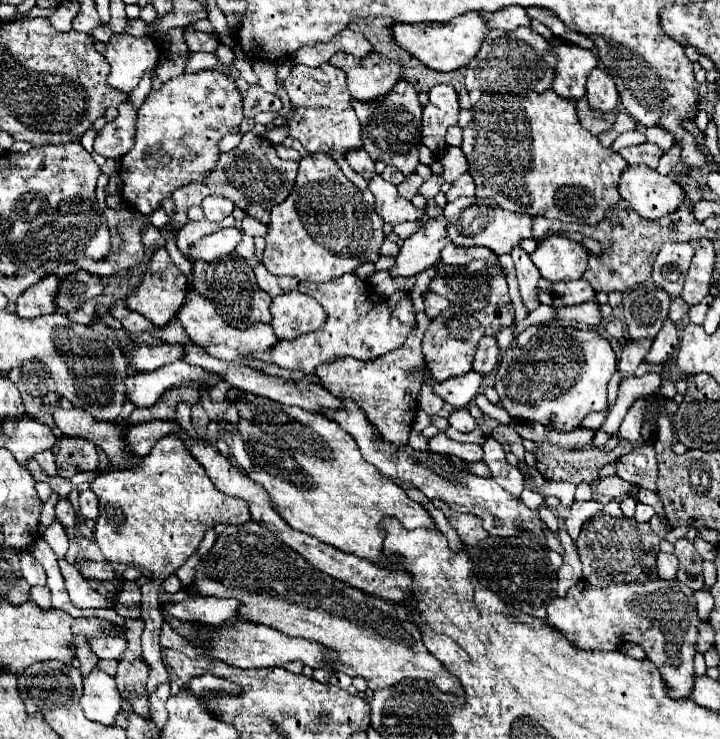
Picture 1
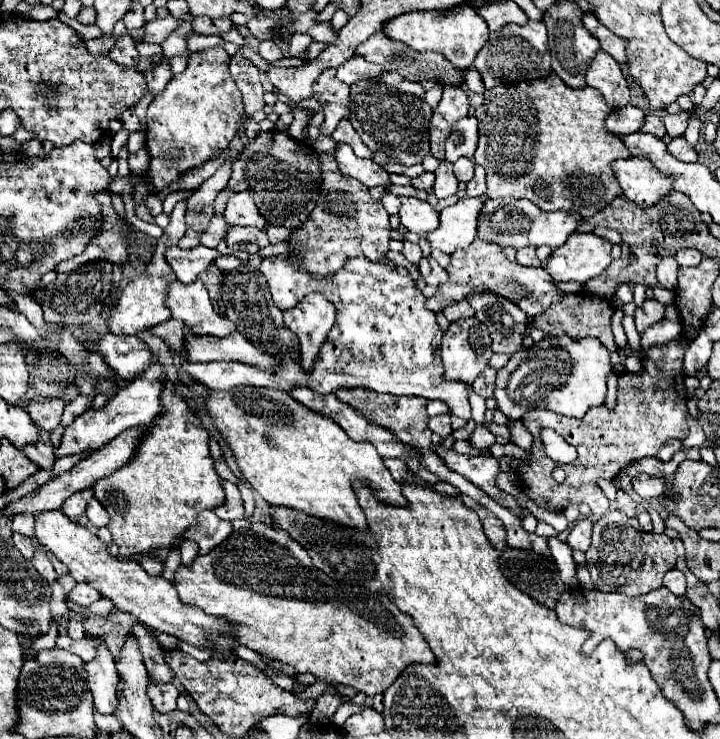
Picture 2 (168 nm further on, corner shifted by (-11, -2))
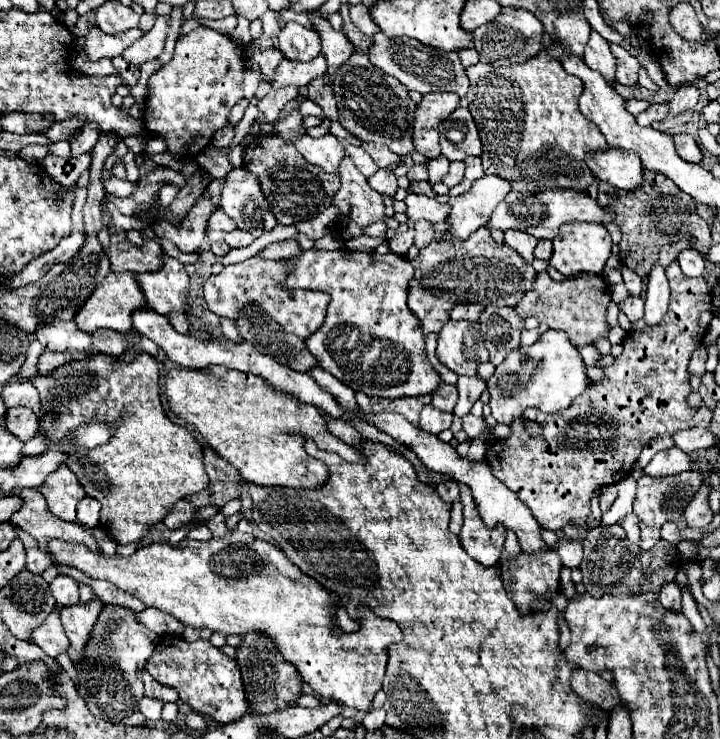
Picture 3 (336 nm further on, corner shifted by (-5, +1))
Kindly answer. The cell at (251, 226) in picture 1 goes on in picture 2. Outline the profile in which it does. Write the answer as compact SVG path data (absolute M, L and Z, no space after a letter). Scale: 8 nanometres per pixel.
M234 227L228 233L228 247L232 247L238 241L248 241L248 243L256 243L258 247L266 247L268 243L268 235L266 231L260 231L256 227Z

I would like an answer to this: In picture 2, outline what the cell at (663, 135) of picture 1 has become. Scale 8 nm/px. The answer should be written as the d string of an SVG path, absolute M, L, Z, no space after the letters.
M682 111L682 113L678 113L678 115L664 115L662 121L664 121L664 125L666 125L666 133L668 133L672 139L682 137L684 131L686 131L686 125L688 125L688 117L690 117L688 111Z

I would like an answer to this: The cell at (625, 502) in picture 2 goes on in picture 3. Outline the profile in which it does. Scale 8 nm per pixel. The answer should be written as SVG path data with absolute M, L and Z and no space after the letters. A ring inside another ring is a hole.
M611 484L601 488L600 508L603 513L610 508L616 497L617 497L617 488L615 484ZM608 492L612 492L612 494L608 494Z

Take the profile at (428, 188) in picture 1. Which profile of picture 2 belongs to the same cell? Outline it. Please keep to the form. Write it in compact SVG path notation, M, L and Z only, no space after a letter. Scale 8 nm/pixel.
M442 161L440 167L436 169L436 185L434 185L434 195L438 199L446 199L458 191L458 181L452 171L450 161Z

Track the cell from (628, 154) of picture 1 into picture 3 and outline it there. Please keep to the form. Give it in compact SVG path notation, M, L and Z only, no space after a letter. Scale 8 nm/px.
M678 134L678 136L674 136L674 142L676 142L676 152L680 158L684 158L688 162L700 162L702 160L702 150L698 148L692 134Z

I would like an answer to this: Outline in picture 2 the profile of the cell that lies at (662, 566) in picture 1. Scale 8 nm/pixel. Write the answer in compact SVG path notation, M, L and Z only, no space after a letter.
M670 569L664 575L664 587L674 591L674 595L684 595L686 593L686 575L678 569Z

